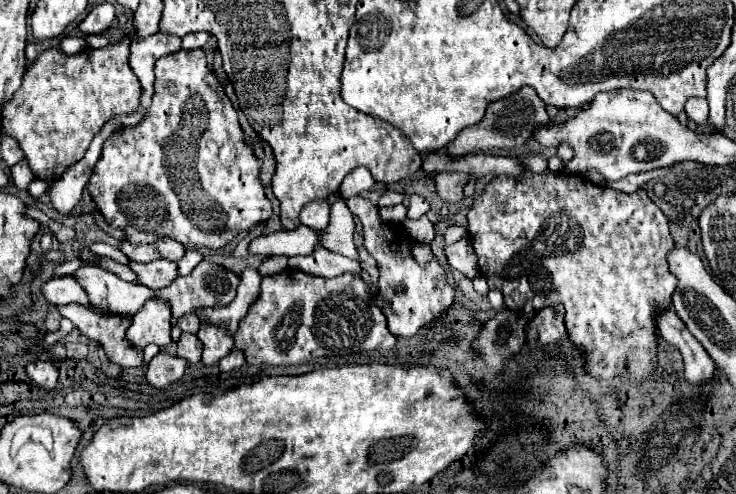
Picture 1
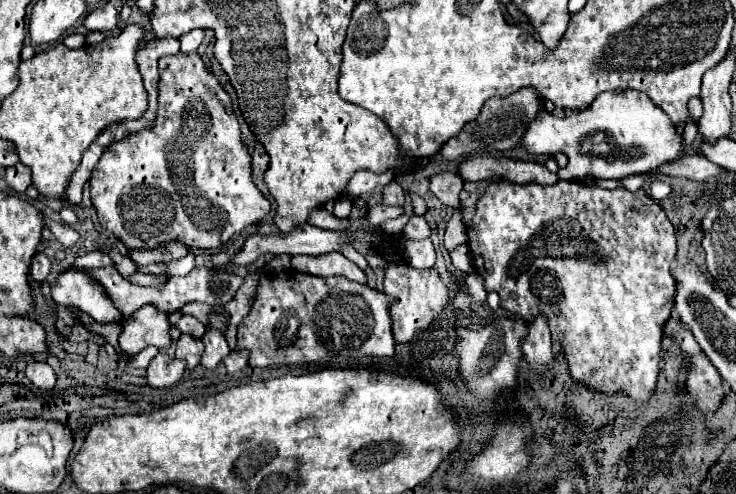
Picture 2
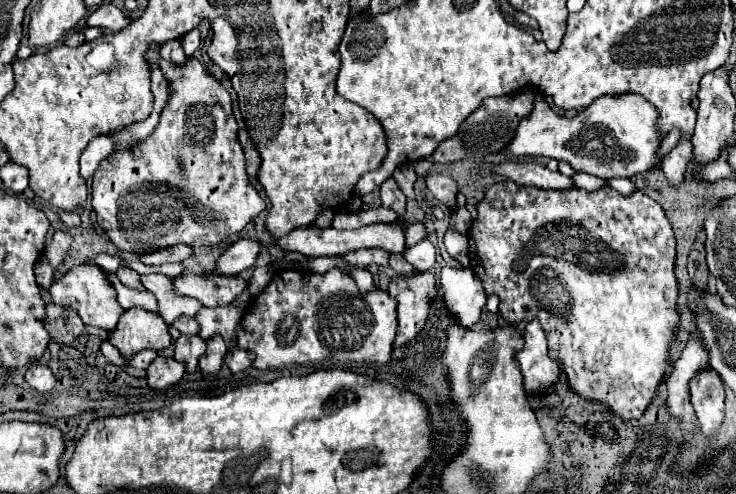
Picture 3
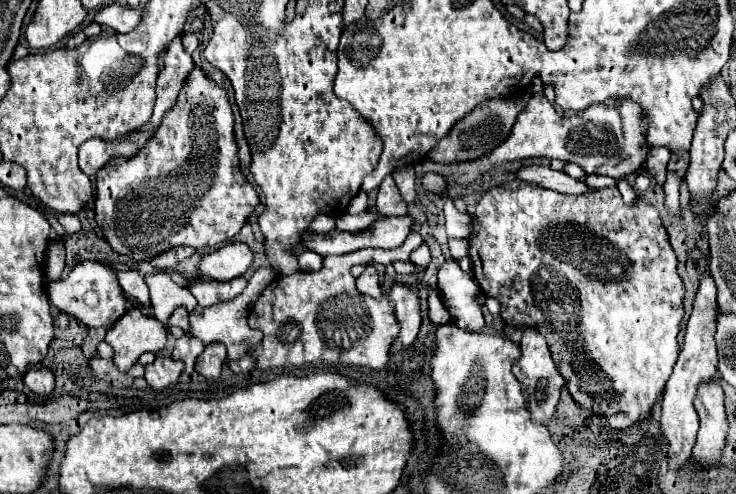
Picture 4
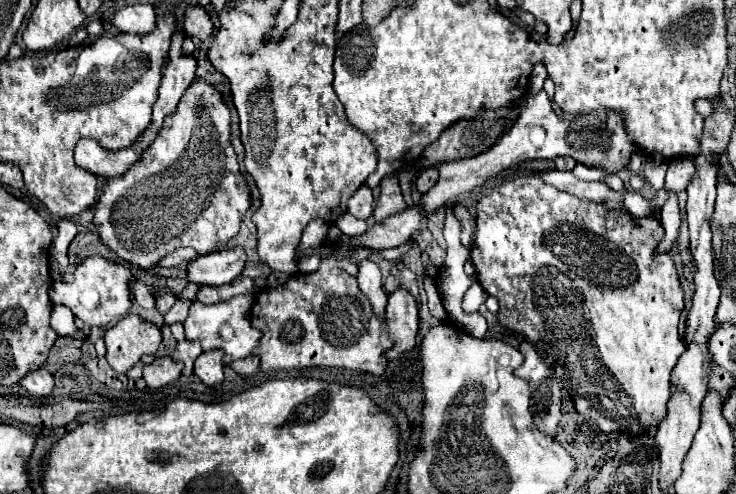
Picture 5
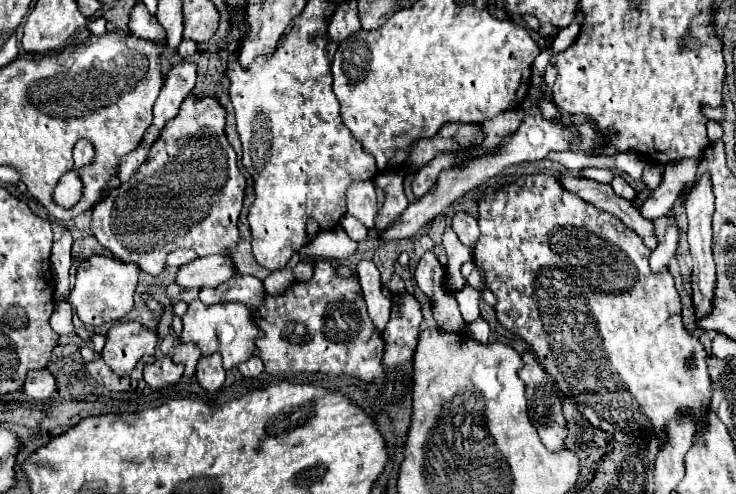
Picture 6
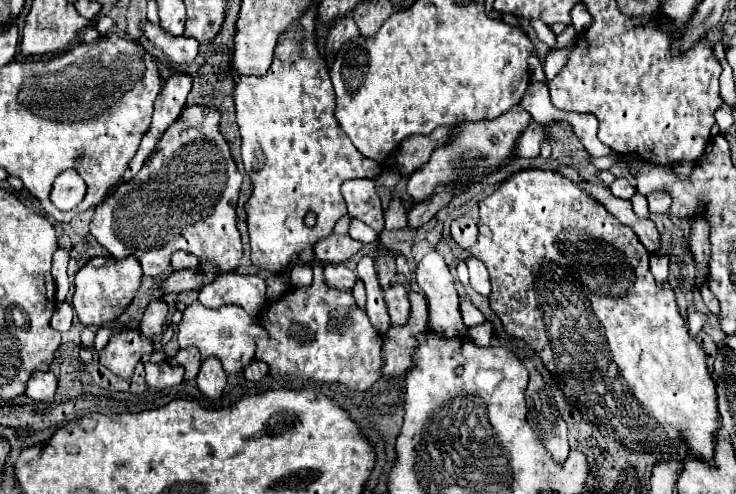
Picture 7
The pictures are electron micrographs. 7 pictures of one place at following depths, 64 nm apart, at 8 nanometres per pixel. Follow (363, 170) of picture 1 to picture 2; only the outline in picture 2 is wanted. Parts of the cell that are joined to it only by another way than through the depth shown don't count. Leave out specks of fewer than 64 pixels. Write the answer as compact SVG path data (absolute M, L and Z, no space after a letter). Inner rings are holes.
M359 170L356 176L352 176L350 184L346 188L346 194L350 198L360 198L370 194L374 188L382 188L392 180L392 172L386 174L375 174L367 170Z

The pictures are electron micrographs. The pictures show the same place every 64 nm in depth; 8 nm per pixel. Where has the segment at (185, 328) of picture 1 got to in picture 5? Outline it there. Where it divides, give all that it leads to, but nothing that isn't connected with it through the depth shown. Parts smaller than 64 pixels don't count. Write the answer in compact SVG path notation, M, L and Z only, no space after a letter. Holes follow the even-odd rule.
M178 300L164 316L166 324L174 324L174 322L184 322L184 318L188 316L188 308L190 308L190 300Z

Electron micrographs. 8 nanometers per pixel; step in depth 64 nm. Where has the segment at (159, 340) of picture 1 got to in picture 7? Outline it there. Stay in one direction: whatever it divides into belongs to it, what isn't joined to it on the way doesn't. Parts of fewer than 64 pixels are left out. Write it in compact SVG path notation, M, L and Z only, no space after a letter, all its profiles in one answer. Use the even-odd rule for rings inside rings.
M126 330L126 332L118 332L110 338L108 346L104 350L100 350L100 364L106 366L112 374L120 376L120 378L132 378L134 374L134 366L142 360L142 356L148 356L154 352L154 346L150 340L146 340L138 330Z

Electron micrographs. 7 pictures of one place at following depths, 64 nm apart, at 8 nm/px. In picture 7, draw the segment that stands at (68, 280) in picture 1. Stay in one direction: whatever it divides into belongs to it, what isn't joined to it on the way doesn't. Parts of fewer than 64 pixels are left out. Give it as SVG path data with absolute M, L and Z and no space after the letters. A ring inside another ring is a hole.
M128 256L124 260L116 260L116 258L92 258L88 264L84 264L76 278L74 278L74 298L72 298L72 306L78 314L78 320L84 326L106 326L108 322L114 322L124 310L126 306L132 302L136 290L140 288L142 282L142 268L140 262L134 256Z

